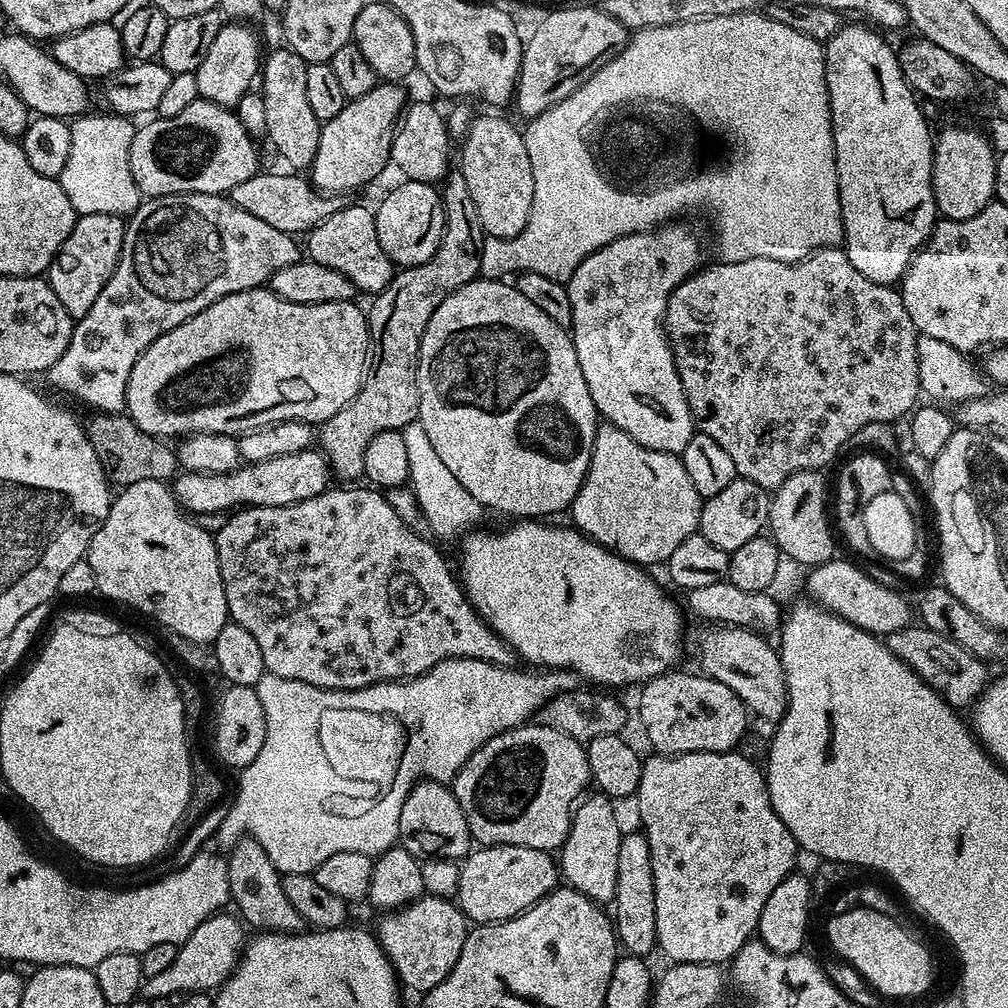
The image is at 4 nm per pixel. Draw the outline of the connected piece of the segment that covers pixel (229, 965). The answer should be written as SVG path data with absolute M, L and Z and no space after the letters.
M217 914L206 918L206 922L202 922L202 926L198 926L198 930L194 930L194 934L190 934L190 938L186 938L184 943L177 947L176 957L170 970L162 970L162 974L154 974L145 979L142 985L145 997L171 998L176 993L211 993L219 989L240 963L240 957L246 947L245 925L235 915L234 917L224 915L228 914Z

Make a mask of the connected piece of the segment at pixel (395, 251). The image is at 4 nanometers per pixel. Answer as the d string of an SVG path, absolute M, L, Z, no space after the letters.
M404 180L385 194L384 201L375 205L374 211L378 242L382 242L382 250L386 250L393 265L421 264L430 259L434 250L438 250L444 233L444 201L433 185Z

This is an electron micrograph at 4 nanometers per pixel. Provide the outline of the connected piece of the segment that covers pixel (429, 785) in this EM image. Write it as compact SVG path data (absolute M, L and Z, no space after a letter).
M421 779L413 784L406 802L402 804L398 830L399 847L417 858L460 862L468 855L474 844L470 826L466 822L466 814L462 814L462 806L458 806L458 798L448 784L440 784L436 780Z

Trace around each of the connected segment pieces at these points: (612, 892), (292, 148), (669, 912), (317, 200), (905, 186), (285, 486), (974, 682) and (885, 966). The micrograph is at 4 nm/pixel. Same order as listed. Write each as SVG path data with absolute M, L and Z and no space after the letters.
M603 794L589 795L577 803L572 814L572 825L563 848L558 852L558 868L567 887L576 888L595 904L608 906L615 901L618 886L618 846L622 835L613 801Z
M279 47L269 56L267 53L263 57L258 77L258 91L264 97L266 106L266 140L276 147L277 154L289 164L289 169L308 170L314 162L314 154L318 154L318 138L322 123L314 114L314 110L310 110L310 101L306 98L306 70L309 64L298 54L294 54L292 48Z
M739 751L731 752L691 752L681 756L666 756L652 754L643 761L644 769L640 785L634 797L635 803L640 803L640 820L642 831L650 846L652 873L654 874L654 906L656 907L656 942L659 951L669 956L672 964L718 964L727 965L746 941L753 939L754 933L760 926L762 906L766 906L766 898L774 891L774 886L788 876L793 875L796 864L798 845L796 839L786 830L782 818L774 810L768 793L768 781L765 773L760 772L755 763L742 758Z
M257 171L255 176L246 178L246 182L238 182L230 193L233 204L237 204L246 214L254 214L254 218L262 218L262 222L274 226L274 230L282 230L289 234L307 234L317 228L330 214L346 207L346 200L340 194L325 194L315 188L311 179L300 174L284 172Z
M845 23L838 34L823 45L828 109L832 111L832 141L836 147L836 181L844 227L842 247L850 258L850 266L854 266L858 274L866 274L870 282L892 286L903 277L909 262L924 247L936 227L938 209L936 196L932 193L934 132L928 129L928 120L920 109L921 101L916 92L903 77L897 49L891 48L875 27L864 24Z
M319 450L282 454L282 458L270 458L253 464L245 463L236 471L226 474L181 471L179 475L176 484L174 483L176 501L189 514L227 513L241 506L290 506L327 492L330 487L328 460Z
M909 626L894 630L886 637L886 643L895 656L902 658L902 662L906 662L906 666L910 666L910 670L914 670L918 678L922 678L922 682L926 682L947 704L957 710L971 709L990 683L989 665L985 661L970 654L970 650L958 646L958 642L954 642L949 636L943 636L929 628Z
M859 907L829 917L828 940L835 955L854 967L877 993L885 997L920 996L931 986L932 956L899 924L896 916Z

